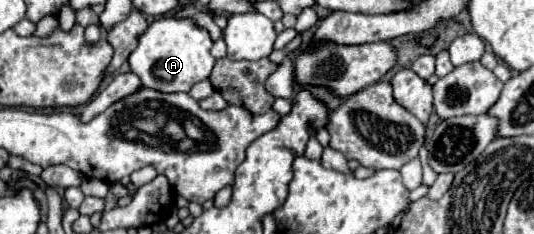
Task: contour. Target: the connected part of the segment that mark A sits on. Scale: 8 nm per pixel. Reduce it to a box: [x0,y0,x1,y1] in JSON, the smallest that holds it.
[129,16,215,92]

